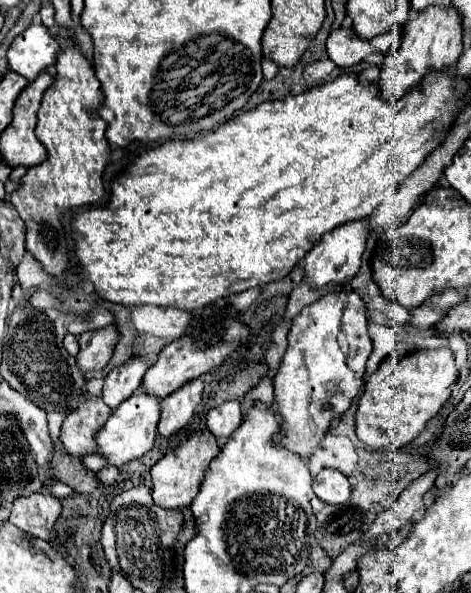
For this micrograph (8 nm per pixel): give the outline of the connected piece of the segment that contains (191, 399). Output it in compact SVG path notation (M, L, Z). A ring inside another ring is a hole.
M197 377L161 401L161 421L159 421L161 437L177 435L191 421L201 401L201 393L203 393L203 379Z

